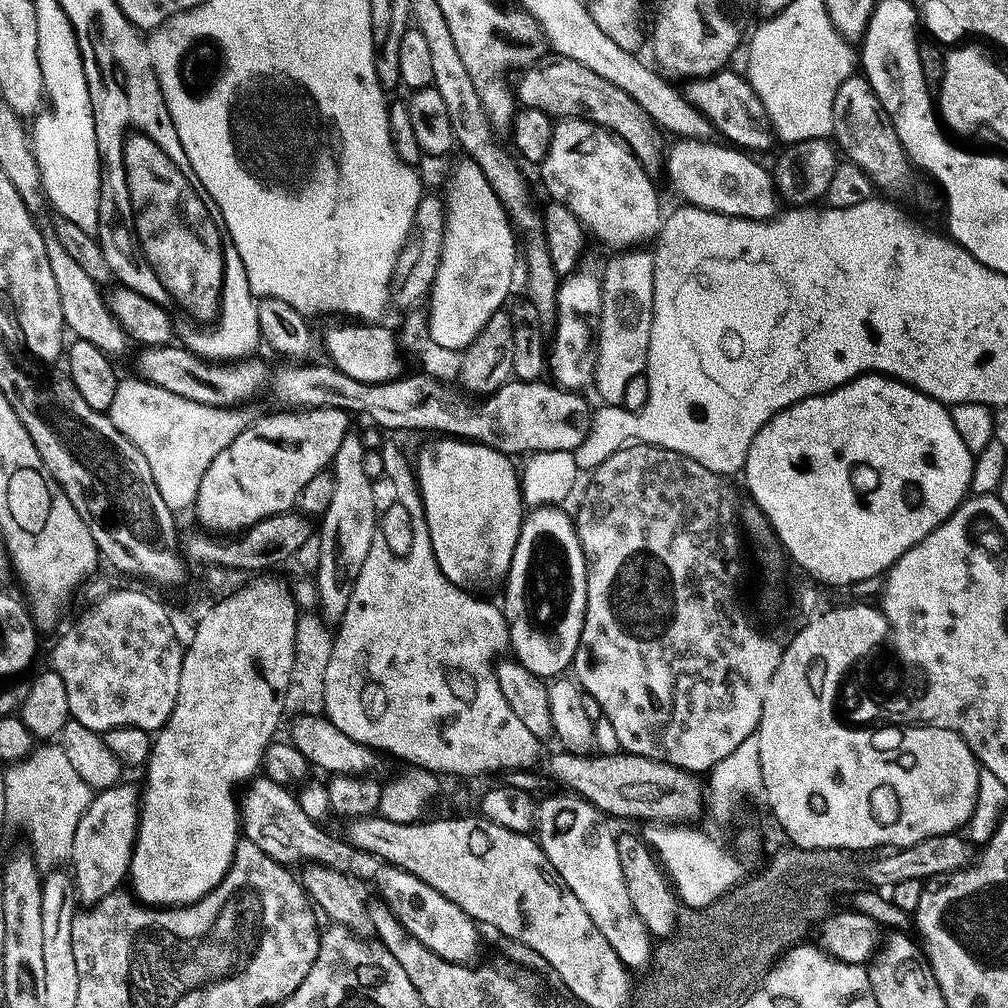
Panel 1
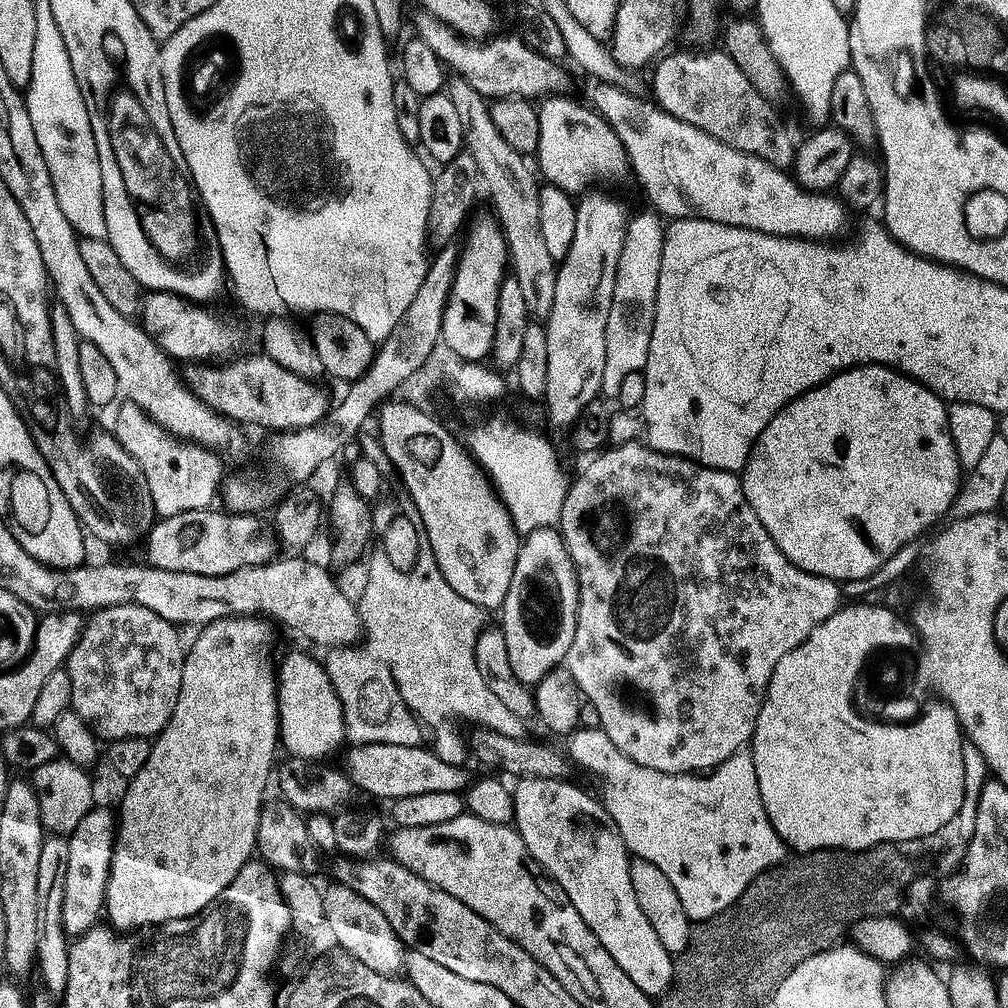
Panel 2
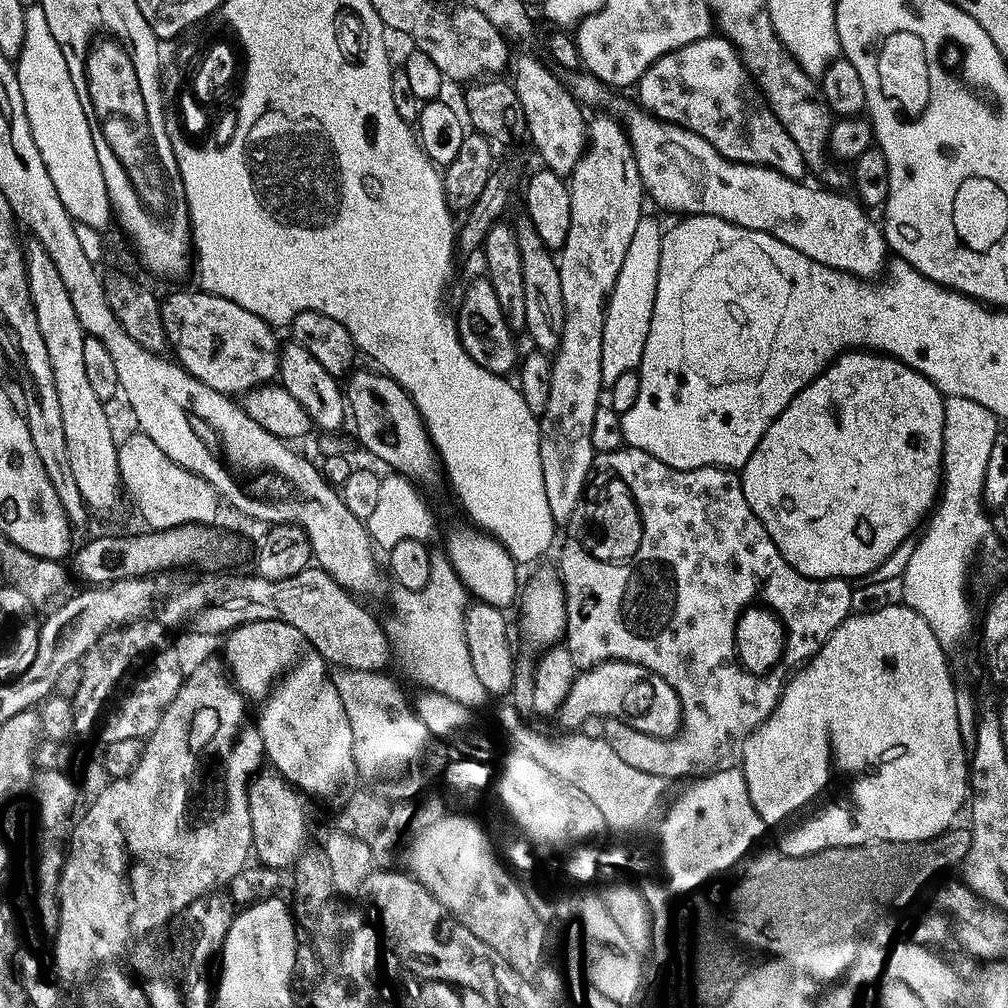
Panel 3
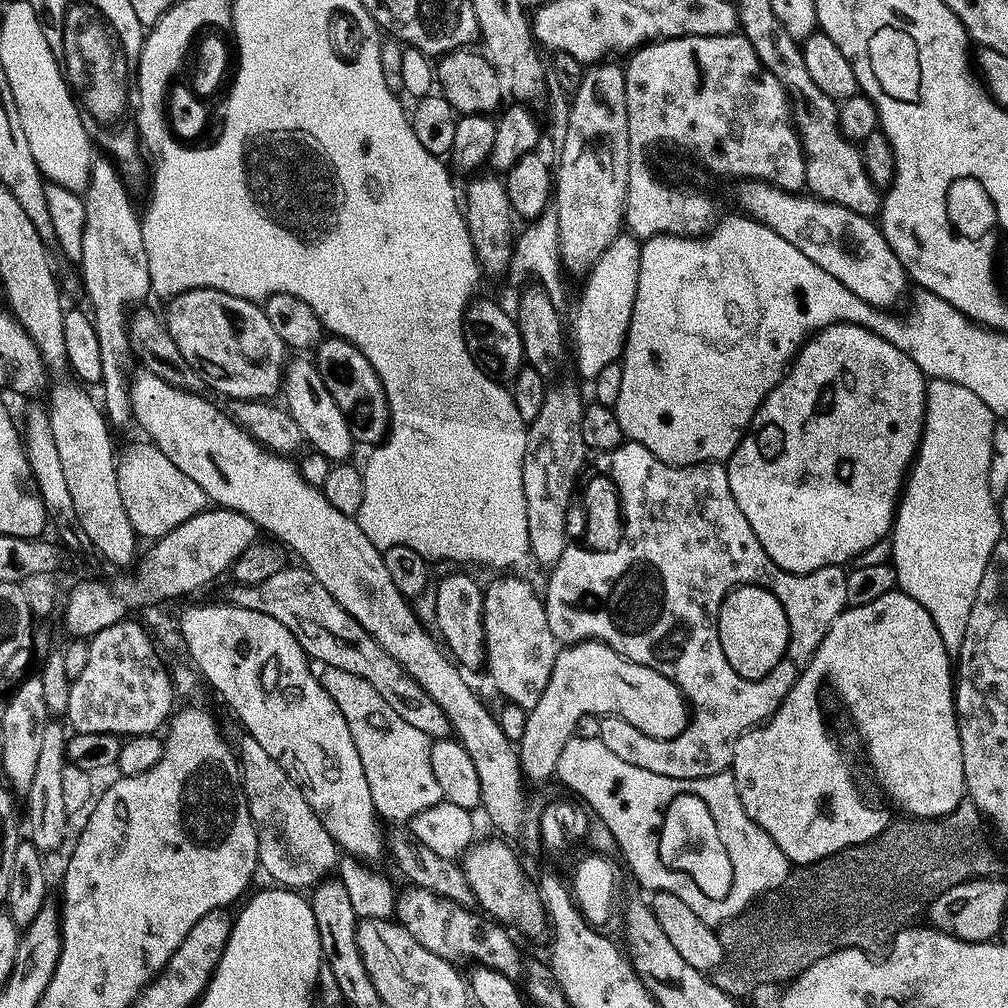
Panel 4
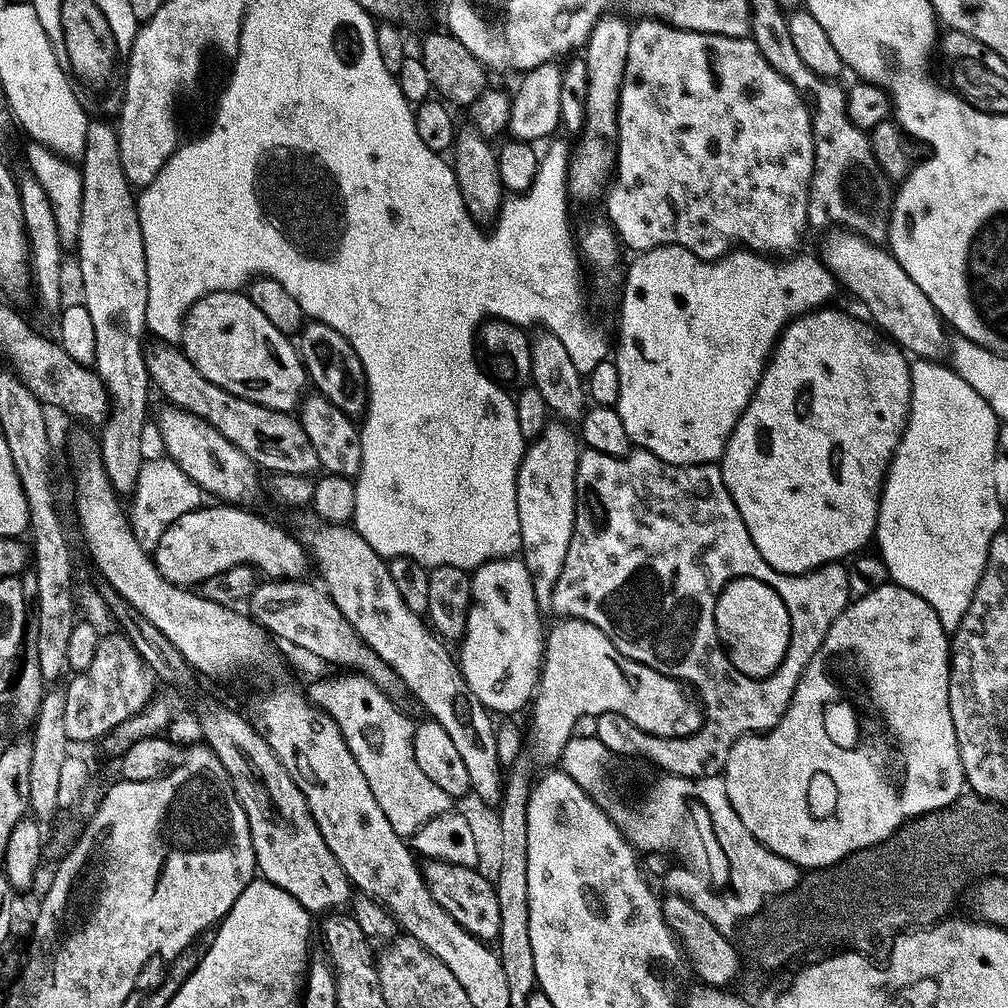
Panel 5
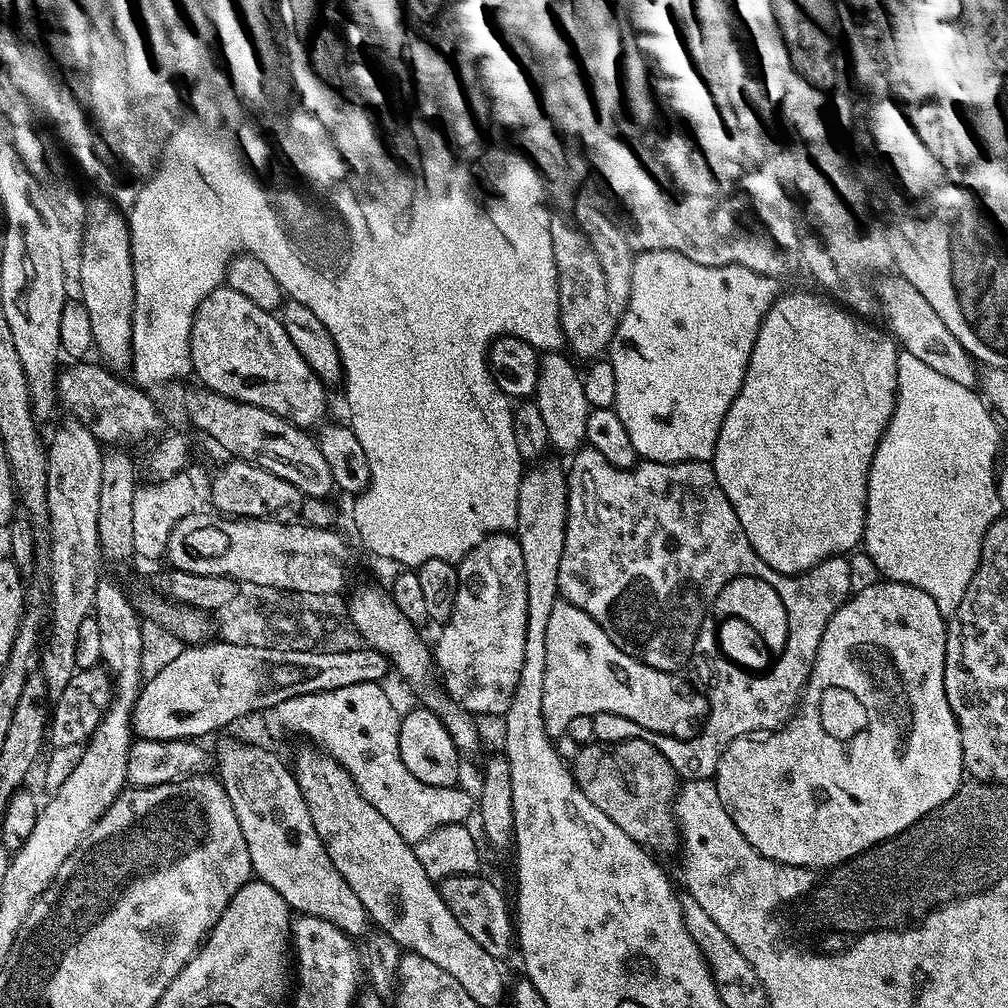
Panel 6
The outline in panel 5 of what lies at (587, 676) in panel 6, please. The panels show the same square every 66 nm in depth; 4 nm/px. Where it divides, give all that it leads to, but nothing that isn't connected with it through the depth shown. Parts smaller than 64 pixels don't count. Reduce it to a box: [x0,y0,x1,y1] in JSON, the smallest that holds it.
[532,618,706,766]

